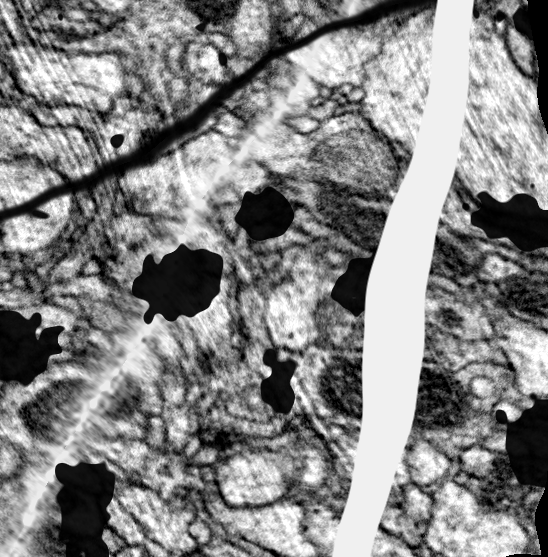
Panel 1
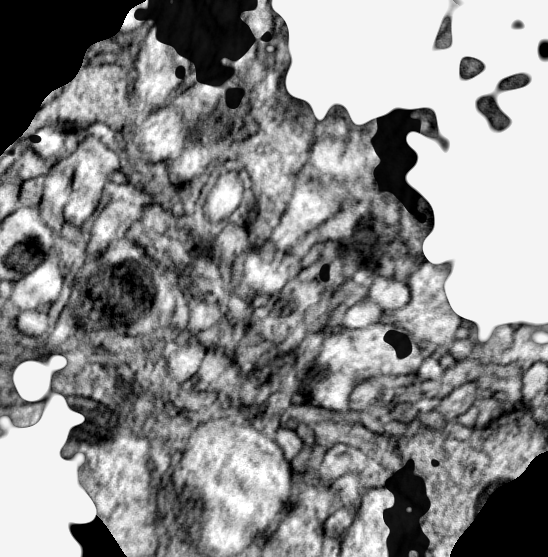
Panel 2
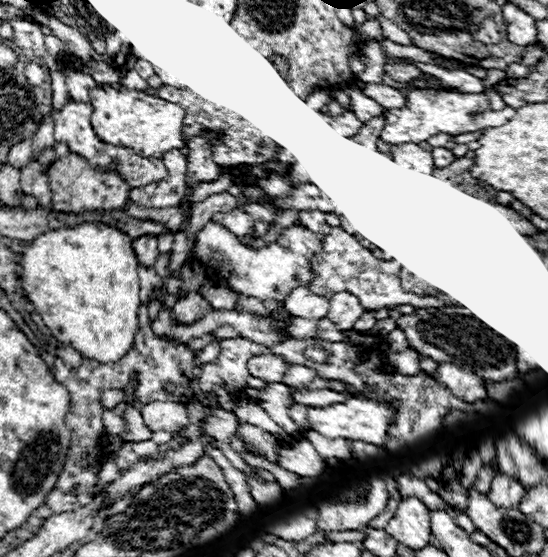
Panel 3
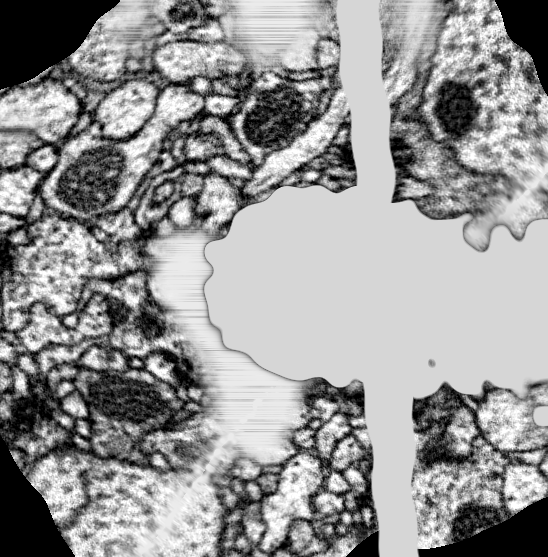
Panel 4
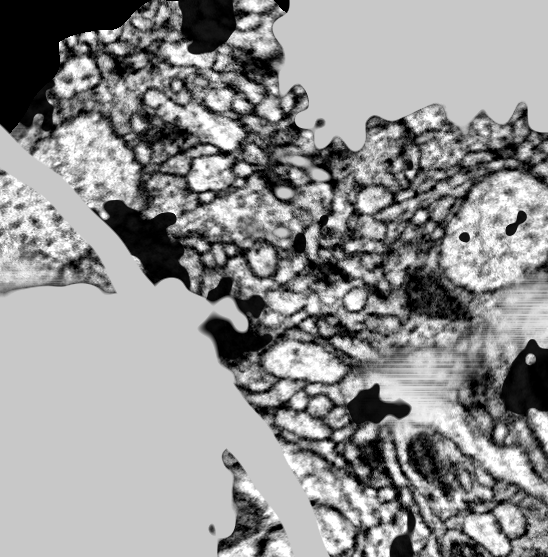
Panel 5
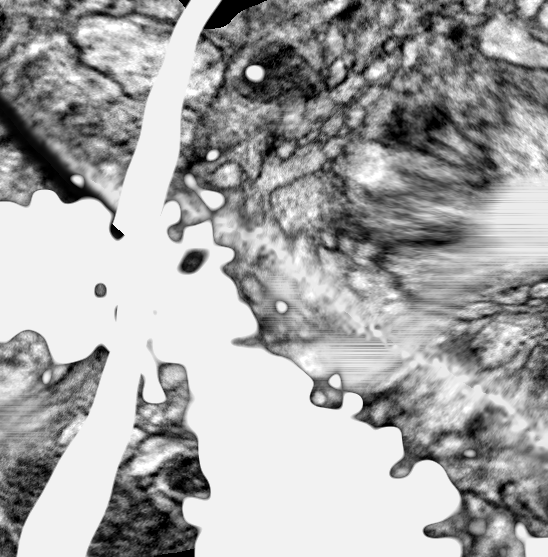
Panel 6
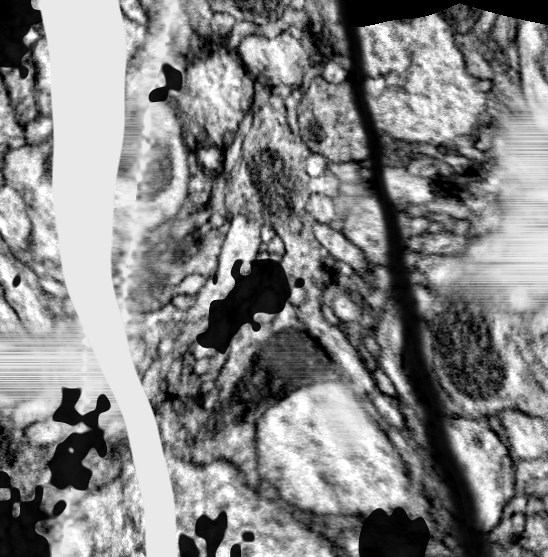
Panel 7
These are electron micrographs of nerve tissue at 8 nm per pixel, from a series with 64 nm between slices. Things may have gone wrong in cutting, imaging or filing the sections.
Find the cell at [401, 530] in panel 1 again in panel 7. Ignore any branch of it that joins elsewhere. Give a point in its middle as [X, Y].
[37, 132]

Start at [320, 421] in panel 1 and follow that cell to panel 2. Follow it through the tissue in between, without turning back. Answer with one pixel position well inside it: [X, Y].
[256, 71]

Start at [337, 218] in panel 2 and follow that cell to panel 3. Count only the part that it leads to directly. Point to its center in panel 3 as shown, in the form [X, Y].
[312, 399]

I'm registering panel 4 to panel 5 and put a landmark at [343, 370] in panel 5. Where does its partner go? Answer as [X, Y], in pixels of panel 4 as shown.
[212, 231]

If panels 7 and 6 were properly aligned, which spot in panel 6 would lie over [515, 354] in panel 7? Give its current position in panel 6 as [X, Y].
[297, 31]

